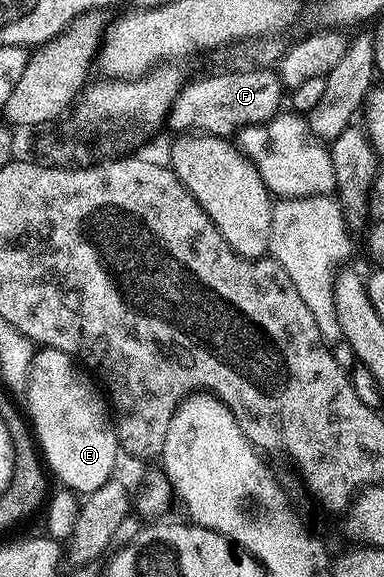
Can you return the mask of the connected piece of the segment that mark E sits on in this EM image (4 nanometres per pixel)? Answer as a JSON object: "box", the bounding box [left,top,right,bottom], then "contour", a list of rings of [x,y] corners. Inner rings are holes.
{"box":[26,347,120,496],"contour":[[[41,347],[33,355],[31,376],[28,378],[26,391],[27,398],[26,412],[45,465],[53,477],[56,476],[61,481],[63,487],[73,493],[87,496],[102,484],[111,481],[116,460],[118,456],[120,457],[120,449],[115,425],[110,415],[110,406],[91,375],[87,371],[81,371],[75,359],[60,349]]]}

